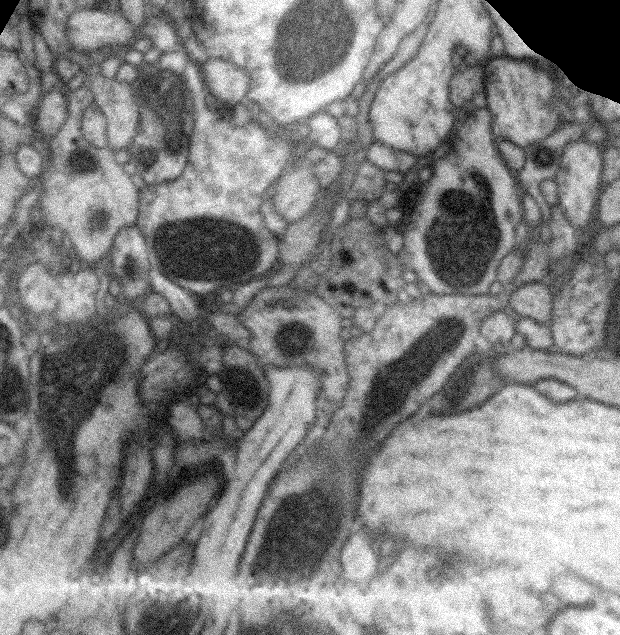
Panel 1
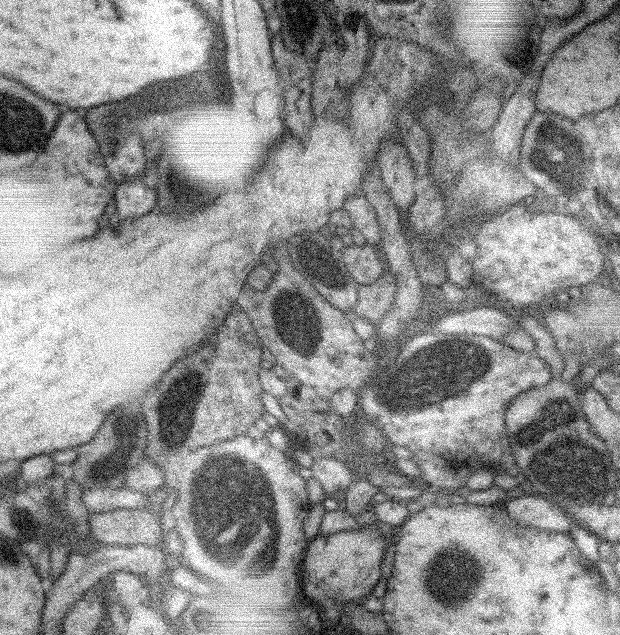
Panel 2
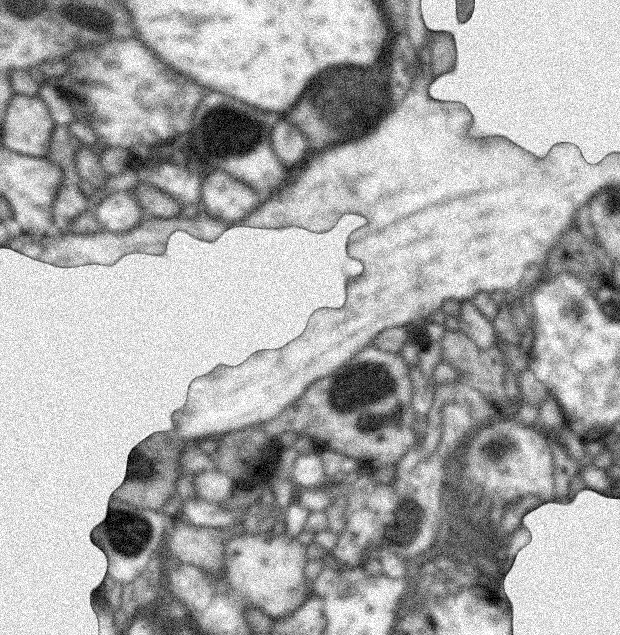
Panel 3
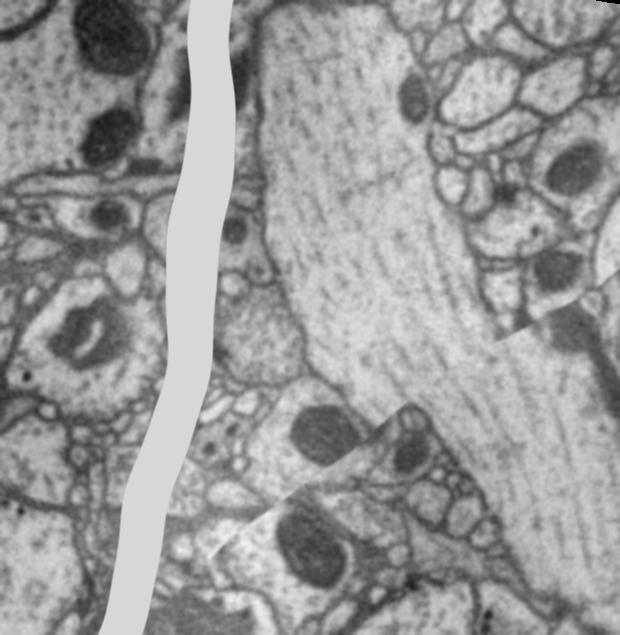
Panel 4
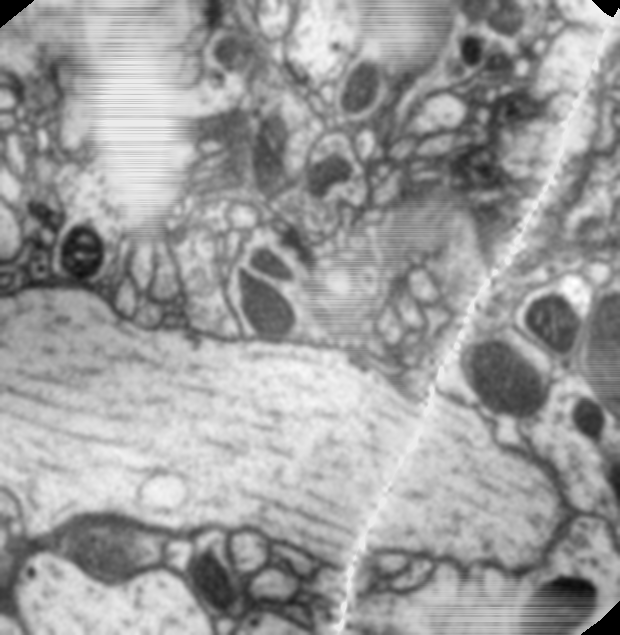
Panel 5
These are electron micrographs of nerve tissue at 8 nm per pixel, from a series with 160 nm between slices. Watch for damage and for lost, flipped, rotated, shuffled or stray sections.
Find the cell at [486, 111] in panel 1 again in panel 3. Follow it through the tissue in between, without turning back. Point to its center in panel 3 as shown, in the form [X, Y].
[260, 570]

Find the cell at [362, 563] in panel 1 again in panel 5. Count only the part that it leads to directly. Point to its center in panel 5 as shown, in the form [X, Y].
[250, 553]

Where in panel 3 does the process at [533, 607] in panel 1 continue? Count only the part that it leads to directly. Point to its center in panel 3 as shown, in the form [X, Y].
[153, 202]

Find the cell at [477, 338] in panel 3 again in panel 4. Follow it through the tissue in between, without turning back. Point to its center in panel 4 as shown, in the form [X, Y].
[463, 514]

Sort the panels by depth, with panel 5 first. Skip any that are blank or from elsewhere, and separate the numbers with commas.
5, 3, 4, 2, 1

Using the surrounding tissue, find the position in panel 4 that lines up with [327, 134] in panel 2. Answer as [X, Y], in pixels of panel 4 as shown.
[553, 454]

